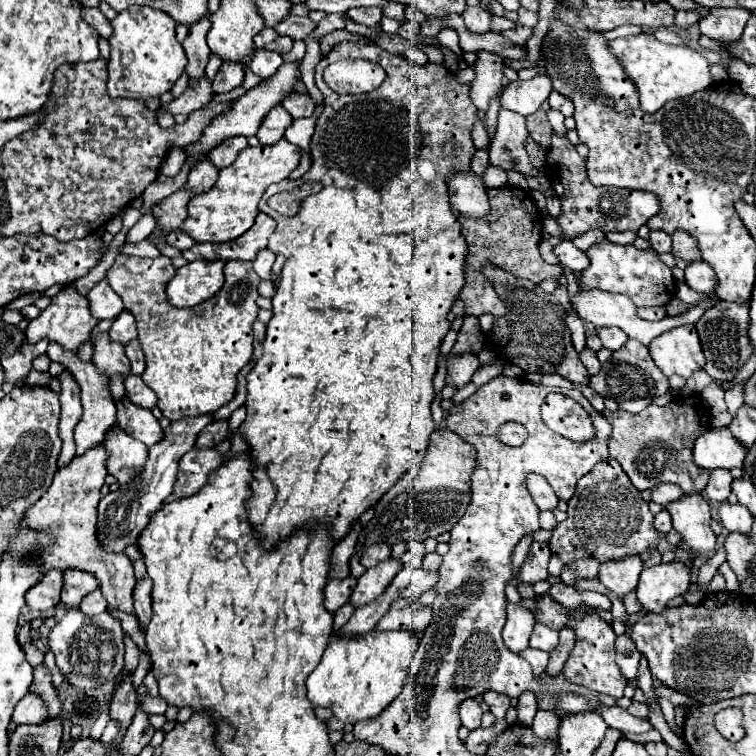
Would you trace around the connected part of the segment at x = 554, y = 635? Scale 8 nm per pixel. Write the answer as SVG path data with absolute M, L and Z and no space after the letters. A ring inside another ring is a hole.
M535 623L535 629L531 633L531 639L529 639L529 647L533 649L541 649L541 651L553 651L559 643L559 633L541 625L541 623Z

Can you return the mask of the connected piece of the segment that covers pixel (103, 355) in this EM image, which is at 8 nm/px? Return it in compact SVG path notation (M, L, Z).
M107 333L97 335L95 343L95 353L93 353L93 365L107 375L109 379L113 375L121 375L121 377L129 377L131 375L131 363L125 355L125 347L121 343L113 343Z

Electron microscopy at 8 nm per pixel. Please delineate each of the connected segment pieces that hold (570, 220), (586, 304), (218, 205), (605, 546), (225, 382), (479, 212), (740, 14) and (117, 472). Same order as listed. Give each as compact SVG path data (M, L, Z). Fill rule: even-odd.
M553 135L551 149L547 151L545 175L553 185L557 199L561 201L561 215L557 223L565 231L567 239L581 235L589 229L601 229L603 233L609 231L639 231L653 215L659 213L659 199L653 193L645 191L629 191L629 189L601 189L593 187L585 173L585 159L577 153L575 145L569 139Z
M593 289L593 291L579 291L579 293L573 297L573 307L577 309L577 313L579 313L579 317L581 317L583 321L593 323L595 327L619 327L621 331L627 333L627 337L637 339L637 341L641 341L643 345L649 345L657 335L661 335L661 333L665 333L665 331L671 331L673 327L697 325L699 317L705 313L705 309L709 309L709 305L695 305L695 307L691 307L687 313L681 313L681 315L675 315L675 317L667 315L667 317L663 317L663 319L659 319L659 321L647 321L647 319L641 319L641 317L637 315L637 307L635 307L635 303L633 303L629 297L619 295L619 293L597 291L597 289Z
M281 139L275 145L257 145L247 147L239 153L233 165L219 171L217 183L189 201L189 215L181 225L181 231L191 235L197 243L225 243L241 237L253 223L259 213L257 205L271 183L279 183L289 177L289 173L299 165L299 151L287 139Z
M605 459L597 463L581 481L573 499L569 499L567 519L553 529L549 541L551 551L565 563L575 563L579 559L595 557L599 563L619 561L629 555L639 555L657 547L661 535L653 527L653 513L641 499L641 493L629 483L629 477L615 459Z
M117 255L115 265L107 273L113 291L137 315L139 341L147 361L141 379L157 393L157 407L171 421L215 413L233 399L235 375L253 355L253 323L259 313L257 285L261 281L253 263L235 259L225 265L225 283L213 299L191 309L175 309L165 295L165 285L175 272L171 259L165 255L155 259Z
M457 173L449 181L449 201L455 213L469 217L469 219L485 219L491 211L487 201L487 187L483 185L483 179L469 173Z
M715 7L711 9L711 13L707 17L703 17L699 21L701 33L707 35L713 41L721 41L723 45L733 45L741 41L743 35L743 27L749 19L751 11L741 9L741 7L733 7L733 9L723 9L723 7Z
M115 425L109 431L109 437L105 439L105 447L109 451L107 459L107 471L121 483L129 483L141 473L141 467L145 467L145 459L149 455L147 447L131 439L119 425Z

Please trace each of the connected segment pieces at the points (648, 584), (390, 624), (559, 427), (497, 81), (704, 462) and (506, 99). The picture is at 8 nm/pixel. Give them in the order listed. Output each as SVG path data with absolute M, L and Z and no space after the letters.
M661 563L651 569L641 571L637 585L637 599L649 613L661 613L667 609L669 601L683 595L689 589L691 571L685 563Z
M397 599L391 603L389 611L381 617L375 631L399 631L407 629L413 633L423 631L431 621L431 607L421 605L417 599Z
M551 393L541 405L541 413L545 425L569 441L585 443L595 437L589 413L567 395Z
M479 51L477 53L479 59L475 61L475 79L471 83L471 99L475 103L475 107L479 111L487 111L489 103L503 91L505 87L505 77L503 77L503 57L495 55L495 53L487 53L487 51Z
M727 427L717 431L707 431L695 441L693 447L693 463L703 469L733 469L743 467L745 449L733 439Z
M537 75L531 81L513 81L505 87L501 95L501 107L509 111L517 111L523 117L541 109L543 101L547 101L549 93L553 91L547 75Z

